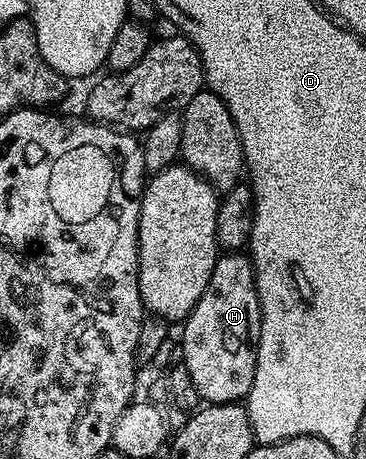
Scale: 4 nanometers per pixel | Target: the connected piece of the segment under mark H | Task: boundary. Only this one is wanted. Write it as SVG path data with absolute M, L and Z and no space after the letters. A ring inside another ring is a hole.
M220 254L209 285L205 285L205 293L201 293L197 305L182 324L181 363L189 369L200 400L208 404L239 403L246 400L251 391L255 349L259 342L259 291L255 287L255 270L250 254Z

